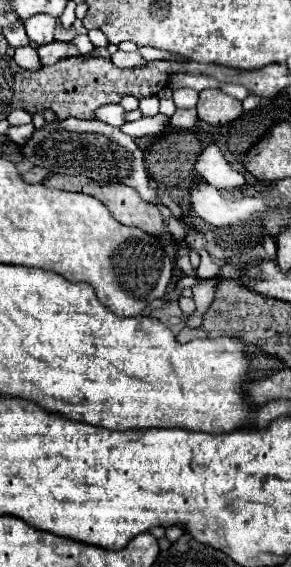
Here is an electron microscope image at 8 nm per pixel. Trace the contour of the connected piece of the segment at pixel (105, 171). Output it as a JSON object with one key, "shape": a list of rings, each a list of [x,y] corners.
{"shape":[[[66,118],[62,122],[44,124],[40,130],[34,130],[28,144],[22,148],[22,156],[30,160],[34,166],[48,168],[56,174],[84,174],[96,182],[120,182],[126,186],[132,186],[138,190],[138,194],[160,208],[164,226],[168,232],[168,218],[172,212],[164,204],[156,200],[156,190],[150,186],[146,166],[144,166],[144,154],[136,146],[134,138],[124,134],[120,128],[108,126],[100,120],[78,120],[78,118]]]}

